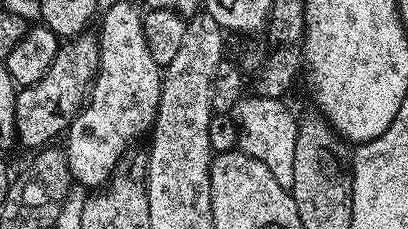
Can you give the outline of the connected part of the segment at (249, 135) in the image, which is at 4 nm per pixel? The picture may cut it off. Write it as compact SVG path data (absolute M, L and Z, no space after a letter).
M256 93L246 95L236 104L231 116L238 127L238 149L266 164L279 186L292 190L295 179L295 146L299 123L285 103L282 98L278 97L260 97Z

